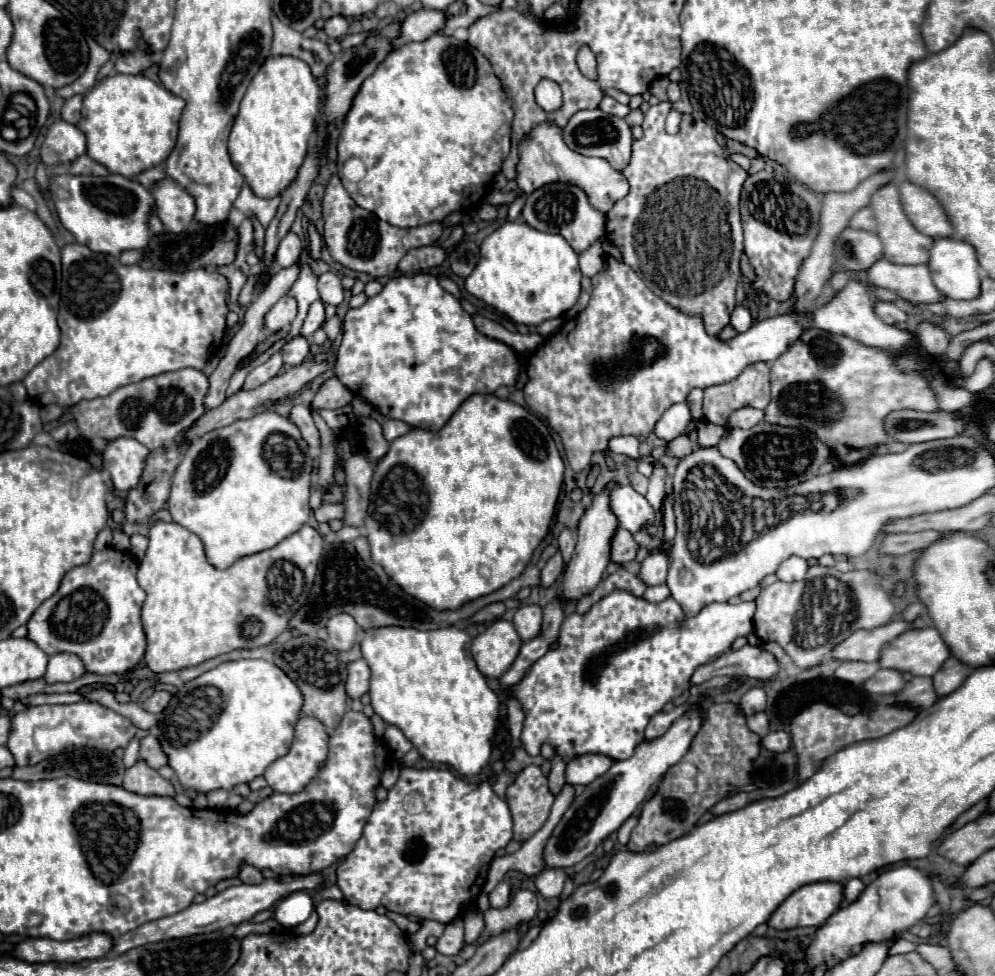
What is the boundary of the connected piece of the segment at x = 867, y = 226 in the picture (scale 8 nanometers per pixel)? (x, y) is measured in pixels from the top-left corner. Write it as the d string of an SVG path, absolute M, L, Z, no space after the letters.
M862 208L860 212L856 212L850 220L850 226L852 228L860 228L860 230L868 230L868 232L874 232L876 230L876 218L872 216L870 208Z

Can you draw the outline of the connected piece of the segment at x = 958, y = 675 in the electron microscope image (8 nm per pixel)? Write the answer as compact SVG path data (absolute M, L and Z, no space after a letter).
M950 656L944 666L934 674L932 682L934 682L934 690L938 696L946 696L952 690L956 690L956 686L960 686L964 682L964 678L968 676L970 668L966 664L962 664L958 658Z

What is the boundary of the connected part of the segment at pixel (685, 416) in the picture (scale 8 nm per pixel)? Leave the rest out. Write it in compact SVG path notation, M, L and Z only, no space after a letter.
M680 402L680 404L674 404L670 406L664 416L660 418L660 422L656 424L654 428L654 434L662 440L674 440L678 438L680 434L686 432L688 428L688 422L692 420L692 412L690 412L690 404L688 402Z

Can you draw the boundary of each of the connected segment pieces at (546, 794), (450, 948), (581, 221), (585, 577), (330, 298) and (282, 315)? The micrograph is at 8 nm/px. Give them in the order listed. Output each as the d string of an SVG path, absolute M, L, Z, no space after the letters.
M526 766L506 790L506 802L514 818L514 840L526 842L546 822L556 796L548 788L548 776L540 766Z
M460 918L446 924L444 934L436 942L436 950L444 956L456 956L464 948L464 922Z
M552 182L552 184L546 184L546 186L534 190L526 198L526 204L522 208L522 218L528 226L532 226L536 230L550 232L550 234L560 232L564 236L564 240L572 246L572 250L576 250L576 254L582 254L598 238L604 238L604 234L606 234L604 232L606 216L602 212L598 212L596 208L592 208L584 190L574 186L574 184Z
M608 486L604 492L600 492L594 498L592 506L580 518L578 544L576 544L572 560L568 562L568 566L560 578L560 588L558 588L558 598L560 598L560 594L564 594L564 602L578 602L582 596L590 594L602 580L602 574L610 562L610 538L612 538L614 530L618 528L618 520L610 512L610 506L608 506L608 502L610 502L608 494L612 488L614 486Z
M326 272L318 278L318 292L320 292L320 300L332 306L338 306L344 300L344 288L334 272Z
M282 296L266 314L266 328L270 332L278 332L290 326L290 322L296 318L296 300L292 296Z

